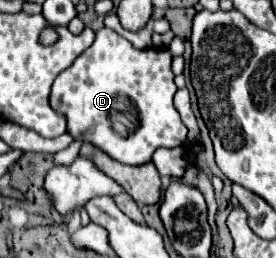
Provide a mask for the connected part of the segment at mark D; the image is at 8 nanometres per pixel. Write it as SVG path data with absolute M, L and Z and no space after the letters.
M110 28L96 32L94 44L66 68L52 86L50 106L66 118L66 132L74 140L90 142L106 152L112 160L128 166L142 166L152 160L156 148L176 148L186 142L188 128L182 124L178 112L174 110L176 84L170 72L172 56L168 50L136 50L126 38L118 36Z

